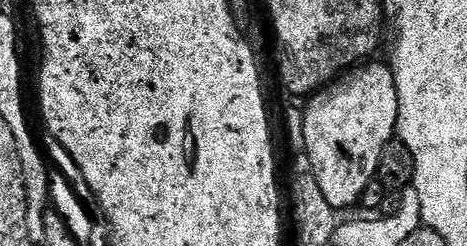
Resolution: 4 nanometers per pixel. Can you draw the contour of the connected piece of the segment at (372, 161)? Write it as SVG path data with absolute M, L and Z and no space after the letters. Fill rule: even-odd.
M387 64L371 65L357 68L351 75L341 76L335 83L319 90L309 100L313 101L303 110L304 153L310 159L314 175L318 179L318 187L322 187L322 195L326 195L326 203L330 203L330 207L337 211L348 209L355 201L357 204L363 198L366 187L376 177L376 168L382 159L382 151L396 133L398 119L396 80Z

